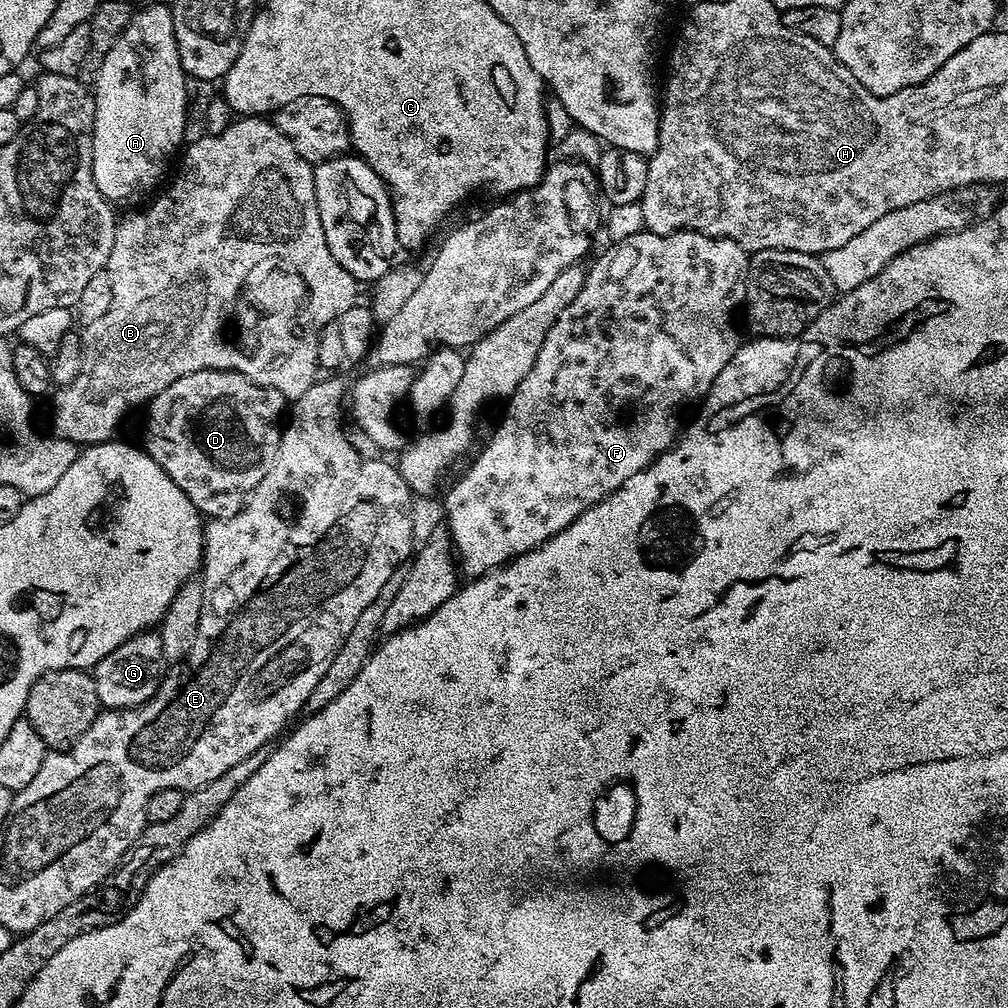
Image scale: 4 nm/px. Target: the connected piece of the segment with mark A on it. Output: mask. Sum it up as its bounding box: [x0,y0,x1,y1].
[92,3,186,202]

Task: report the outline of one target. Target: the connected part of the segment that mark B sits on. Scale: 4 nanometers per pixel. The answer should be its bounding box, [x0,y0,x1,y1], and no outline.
[51,116,358,446]

